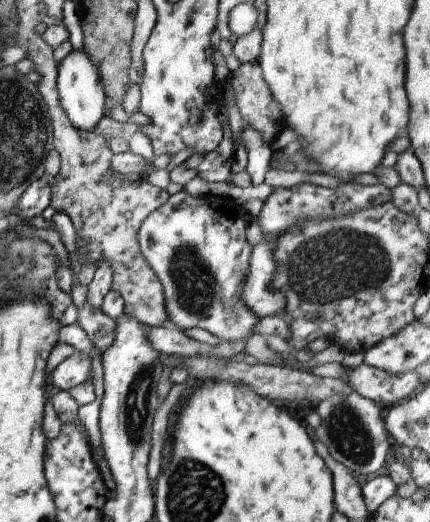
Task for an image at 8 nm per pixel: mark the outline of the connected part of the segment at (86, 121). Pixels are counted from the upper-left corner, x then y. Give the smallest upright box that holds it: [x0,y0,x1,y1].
[56,48,106,131]

